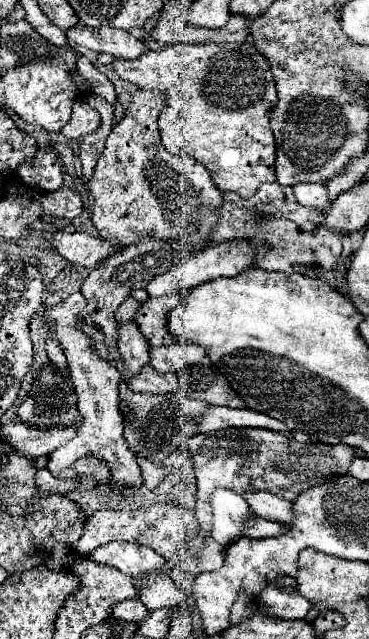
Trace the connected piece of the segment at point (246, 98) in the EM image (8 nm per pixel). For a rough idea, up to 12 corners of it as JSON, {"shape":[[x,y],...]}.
{"shape":[[172,44],[112,70],[164,94],[162,144],[216,186],[274,182],[270,62]]}

